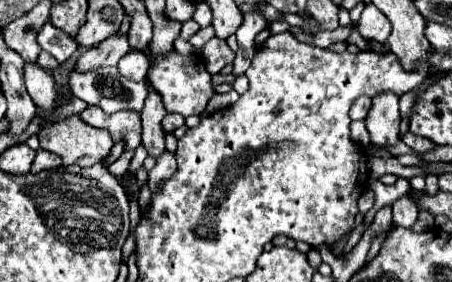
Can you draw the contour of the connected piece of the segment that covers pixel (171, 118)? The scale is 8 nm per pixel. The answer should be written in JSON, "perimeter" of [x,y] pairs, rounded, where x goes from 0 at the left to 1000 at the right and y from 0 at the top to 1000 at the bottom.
{"perimeter":[[[372,401],[363,422],[358,422],[358,450],[363,465],[385,465],[394,450],[403,450],[412,436],[407,415],[394,415],[394,401]]]}

